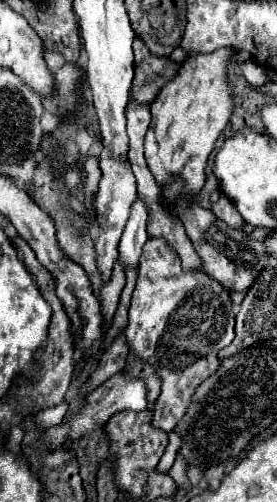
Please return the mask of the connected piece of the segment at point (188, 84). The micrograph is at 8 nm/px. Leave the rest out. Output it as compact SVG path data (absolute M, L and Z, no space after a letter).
M222 47L210 55L194 53L178 69L176 77L168 81L154 103L152 123L144 139L146 161L156 181L164 185L164 199L174 205L178 195L184 193L190 201L204 185L204 167L214 149L216 139L228 125L234 111L232 83L228 81L228 67L250 59L250 53Z

